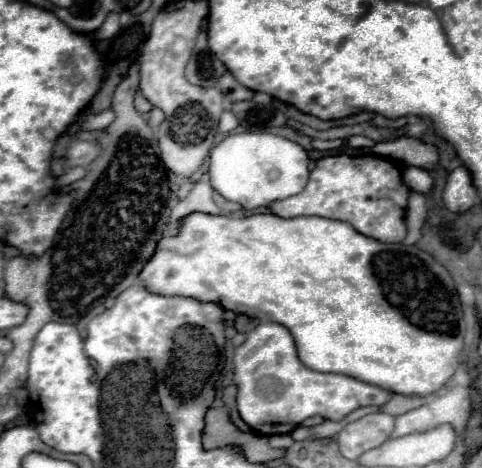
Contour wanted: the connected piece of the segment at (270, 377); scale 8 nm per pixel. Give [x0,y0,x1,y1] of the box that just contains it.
[234,323,392,435]

